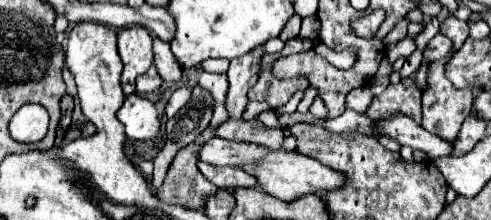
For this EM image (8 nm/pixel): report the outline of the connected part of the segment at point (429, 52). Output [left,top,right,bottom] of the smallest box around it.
[424,32,454,60]

